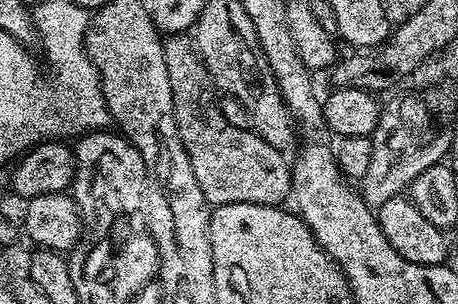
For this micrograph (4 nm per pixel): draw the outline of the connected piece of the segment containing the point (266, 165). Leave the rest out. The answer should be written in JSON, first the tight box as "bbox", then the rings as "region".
{"bbox":[163,34,292,208],"region":[[[173,34],[163,38],[163,55],[165,56],[165,68],[169,71],[169,88],[173,88],[173,112],[175,113],[175,123],[177,124],[177,132],[181,144],[185,148],[185,152],[189,156],[189,164],[193,168],[193,176],[197,176],[197,185],[201,188],[201,192],[205,196],[207,205],[214,208],[216,206],[224,206],[225,204],[261,204],[262,206],[283,206],[284,203],[292,197],[291,192],[291,166],[285,159],[284,151],[273,148],[273,144],[265,144],[265,140],[261,140],[261,136],[254,130],[242,130],[241,128],[233,128],[233,124],[229,124],[229,120],[225,120],[225,116],[221,116],[221,108],[217,101],[217,87],[212,82],[209,72],[203,63],[203,57],[195,50],[195,43],[187,34]]]}

